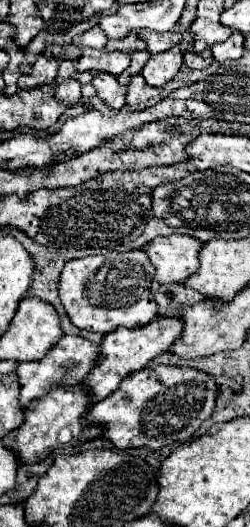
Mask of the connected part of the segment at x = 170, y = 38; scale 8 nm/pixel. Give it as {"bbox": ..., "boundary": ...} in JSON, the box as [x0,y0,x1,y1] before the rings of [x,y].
{"bbox":[139,30,181,54],"boundary":[[[139,30],[139,38],[143,38],[147,42],[147,50],[151,54],[155,52],[165,52],[167,48],[175,46],[179,40],[181,40],[181,34],[179,32],[155,32],[155,30]]]}

